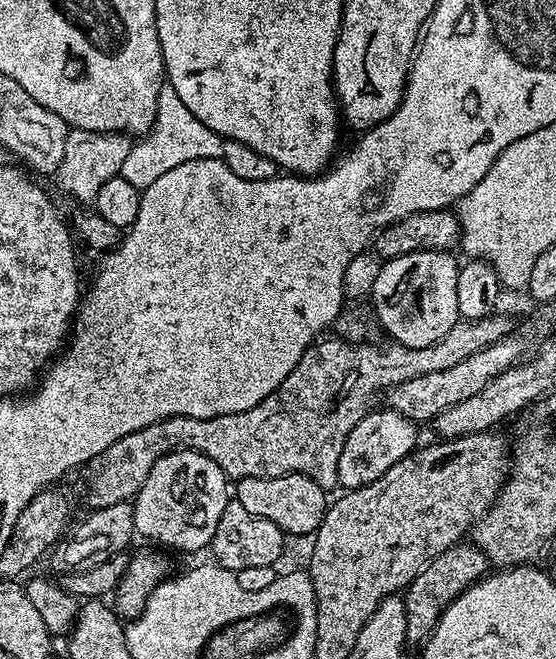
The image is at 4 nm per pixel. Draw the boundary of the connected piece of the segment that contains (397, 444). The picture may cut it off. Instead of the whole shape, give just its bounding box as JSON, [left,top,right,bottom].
[338,411,417,489]

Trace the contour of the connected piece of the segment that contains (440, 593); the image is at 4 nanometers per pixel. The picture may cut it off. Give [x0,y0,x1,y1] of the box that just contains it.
[403,542,490,642]

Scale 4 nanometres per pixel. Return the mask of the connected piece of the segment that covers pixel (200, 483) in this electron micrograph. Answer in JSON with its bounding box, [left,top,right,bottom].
[132,447,230,552]

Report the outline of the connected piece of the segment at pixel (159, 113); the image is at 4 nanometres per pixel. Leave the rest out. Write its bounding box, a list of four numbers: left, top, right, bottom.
[120,82,226,191]

